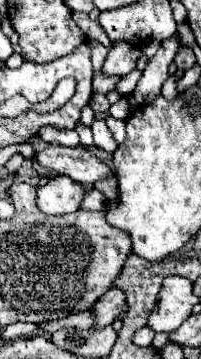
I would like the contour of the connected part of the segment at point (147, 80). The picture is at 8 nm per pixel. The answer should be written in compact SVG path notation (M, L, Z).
M172 36L172 40L162 40L160 50L148 60L148 66L144 68L142 78L138 80L138 86L132 94L132 98L138 106L152 104L156 100L156 96L160 96L160 88L162 88L164 80L168 78L168 66L174 60L178 48L180 48L178 38Z

